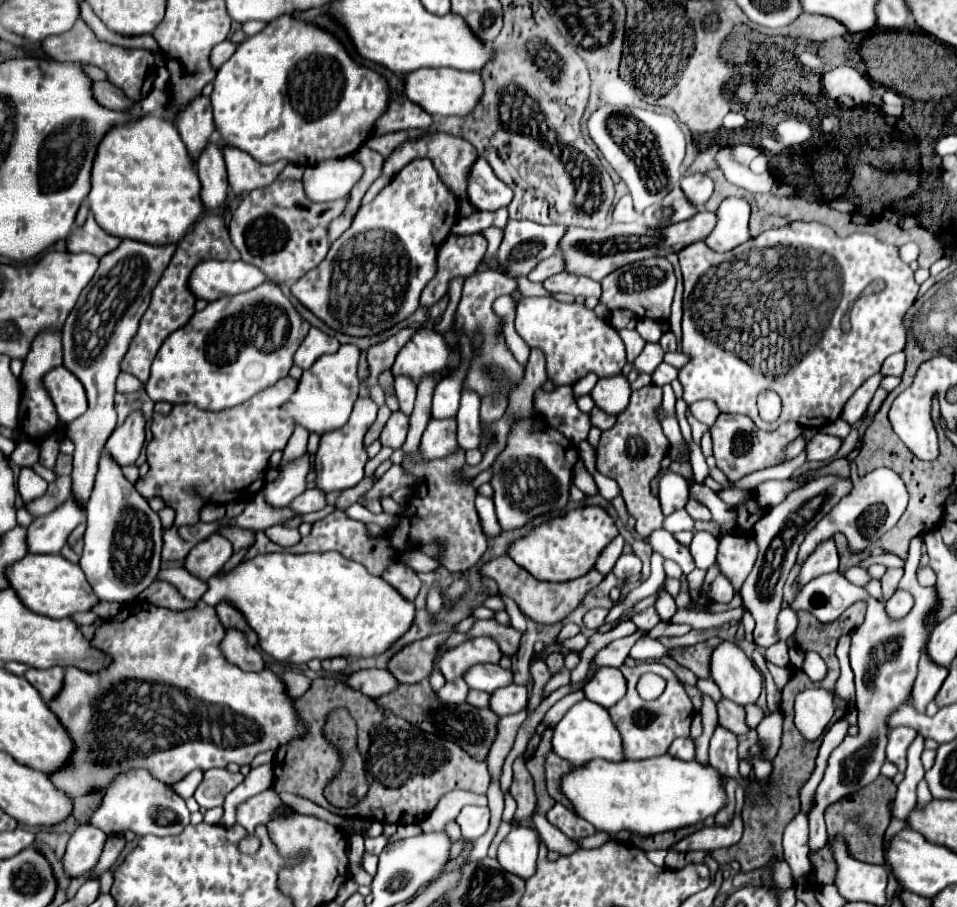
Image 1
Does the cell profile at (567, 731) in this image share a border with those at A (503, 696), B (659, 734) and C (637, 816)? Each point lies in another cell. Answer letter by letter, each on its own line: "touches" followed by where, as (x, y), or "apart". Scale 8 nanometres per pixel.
A: apart
B: touches (618, 732)
C: touches (597, 758)

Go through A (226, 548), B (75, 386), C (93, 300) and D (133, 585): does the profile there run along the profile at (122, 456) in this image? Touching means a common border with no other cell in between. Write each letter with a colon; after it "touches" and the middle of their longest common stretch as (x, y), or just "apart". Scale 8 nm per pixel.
A: apart
B: apart
C: touches (108, 437)
D: touches (111, 458)

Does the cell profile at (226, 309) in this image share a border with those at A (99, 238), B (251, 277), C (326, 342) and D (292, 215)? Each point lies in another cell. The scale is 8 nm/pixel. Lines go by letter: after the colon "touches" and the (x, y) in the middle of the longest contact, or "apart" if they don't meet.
A: apart
B: touches (237, 292)
C: touches (299, 346)
D: touches (272, 281)

